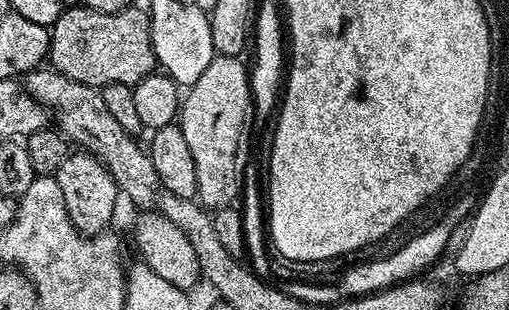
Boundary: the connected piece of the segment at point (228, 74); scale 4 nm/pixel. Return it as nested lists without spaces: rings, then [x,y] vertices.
[[[218,56],[206,66],[202,78],[187,89],[183,97],[178,123],[186,142],[190,145],[190,154],[194,157],[194,170],[198,170],[198,190],[196,195],[205,209],[217,210],[237,203],[244,186],[244,171],[250,159],[248,151],[252,148],[252,124],[254,125],[254,97],[250,83],[250,68],[239,56]]]

